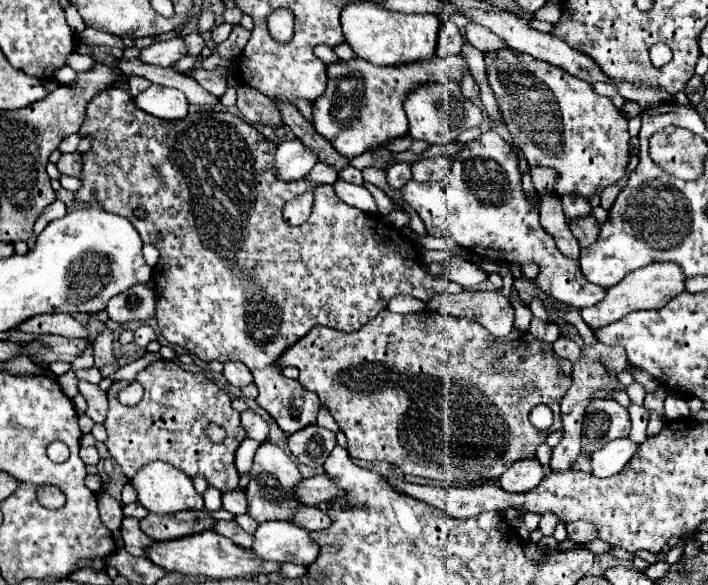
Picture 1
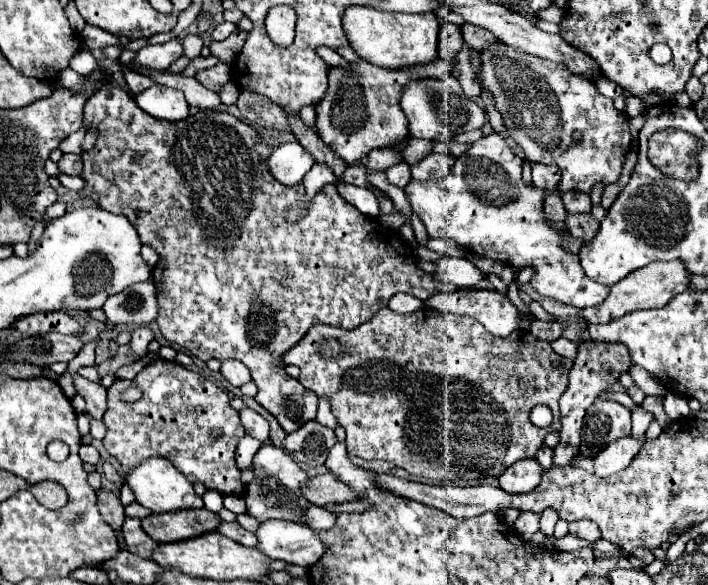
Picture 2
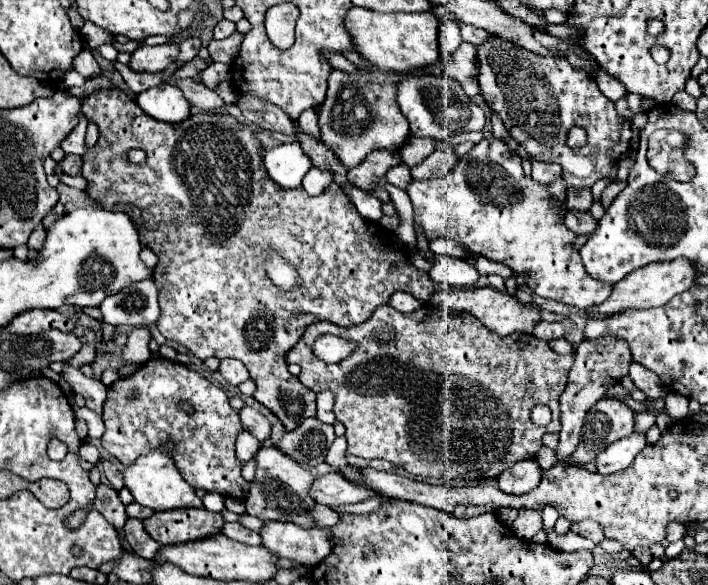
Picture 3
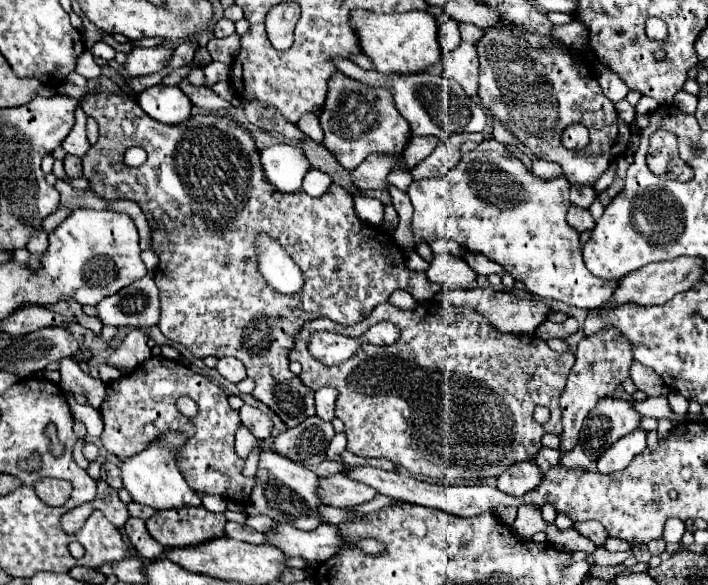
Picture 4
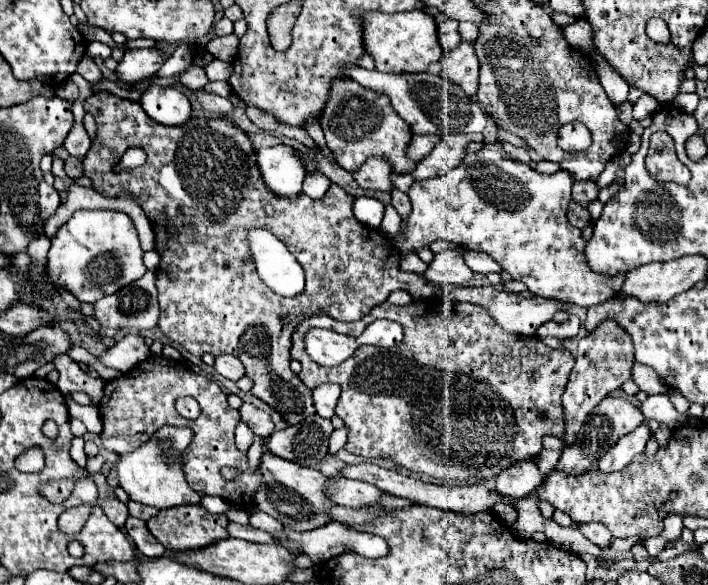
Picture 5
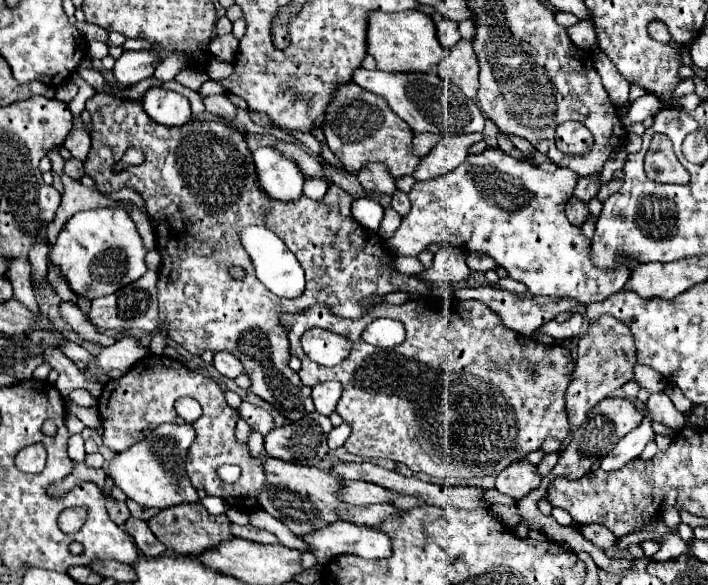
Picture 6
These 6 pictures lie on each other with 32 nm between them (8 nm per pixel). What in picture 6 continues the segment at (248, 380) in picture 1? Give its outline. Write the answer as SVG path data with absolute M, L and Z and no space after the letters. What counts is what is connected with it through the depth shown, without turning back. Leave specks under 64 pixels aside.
M218 352L218 354L214 356L214 368L216 368L222 376L232 378L232 380L238 378L240 374L244 374L244 368L242 368L240 360L238 360L236 356L228 354L228 352Z

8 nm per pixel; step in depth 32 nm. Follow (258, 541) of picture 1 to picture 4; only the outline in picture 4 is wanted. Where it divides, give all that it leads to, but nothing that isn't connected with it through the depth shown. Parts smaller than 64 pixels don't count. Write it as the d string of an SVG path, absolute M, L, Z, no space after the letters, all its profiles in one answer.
M276 524L274 528L266 530L268 544L274 548L282 548L288 558L302 558L308 566L318 566L332 556L340 548L340 536L336 534L336 526L322 524L316 530L304 532L292 528L288 524Z

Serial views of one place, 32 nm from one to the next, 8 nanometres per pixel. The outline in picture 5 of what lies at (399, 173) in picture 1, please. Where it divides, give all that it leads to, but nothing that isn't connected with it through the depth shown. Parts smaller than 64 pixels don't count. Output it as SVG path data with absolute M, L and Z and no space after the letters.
M392 172L392 174L390 174L390 180L392 180L392 184L394 184L398 190L402 190L402 192L408 192L408 190L410 190L410 186L412 186L412 182L414 182L412 174L396 176L396 172Z

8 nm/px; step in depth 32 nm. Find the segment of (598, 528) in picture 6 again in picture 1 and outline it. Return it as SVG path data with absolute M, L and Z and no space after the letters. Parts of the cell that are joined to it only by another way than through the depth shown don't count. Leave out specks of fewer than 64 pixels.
M588 520L568 522L566 524L566 532L568 532L568 538L578 542L578 544L584 544L584 542L590 542L590 540L596 538L596 528Z

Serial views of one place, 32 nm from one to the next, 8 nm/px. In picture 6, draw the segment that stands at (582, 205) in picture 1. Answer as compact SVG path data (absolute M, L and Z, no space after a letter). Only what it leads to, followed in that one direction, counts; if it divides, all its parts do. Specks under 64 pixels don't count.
M588 176L588 178L580 178L576 182L576 188L574 188L574 196L578 200L584 200L584 202L590 202L592 198L596 198L598 194L598 176Z

